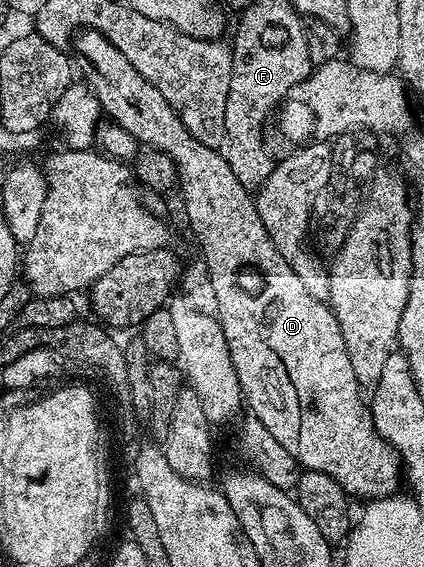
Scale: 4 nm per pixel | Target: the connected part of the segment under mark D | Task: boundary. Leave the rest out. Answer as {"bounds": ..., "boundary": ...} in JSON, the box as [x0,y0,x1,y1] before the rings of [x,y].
{"bounds":[71,29,403,501],"boundary":[[[82,29],[72,40],[71,47],[77,50],[79,58],[85,62],[84,82],[93,92],[94,98],[101,103],[106,116],[109,115],[114,124],[123,128],[138,144],[146,148],[162,151],[171,157],[177,170],[177,182],[181,199],[185,202],[185,215],[189,218],[189,227],[201,246],[200,258],[205,260],[211,273],[211,283],[215,285],[218,297],[217,319],[223,329],[223,337],[227,337],[227,349],[231,353],[231,361],[235,365],[235,373],[241,382],[241,393],[247,407],[250,407],[252,418],[263,421],[267,429],[271,429],[275,441],[280,441],[283,449],[291,453],[306,471],[327,473],[350,497],[372,501],[388,495],[398,494],[397,482],[403,479],[401,456],[392,443],[389,443],[378,432],[373,424],[370,404],[363,396],[363,388],[351,367],[351,357],[347,353],[347,345],[343,341],[343,333],[333,308],[326,300],[317,299],[295,277],[295,269],[287,265],[283,253],[275,249],[275,241],[271,241],[271,233],[267,233],[267,225],[257,212],[256,198],[250,188],[244,187],[235,177],[234,170],[226,161],[218,148],[203,145],[183,125],[175,109],[103,37],[103,33]]]}

